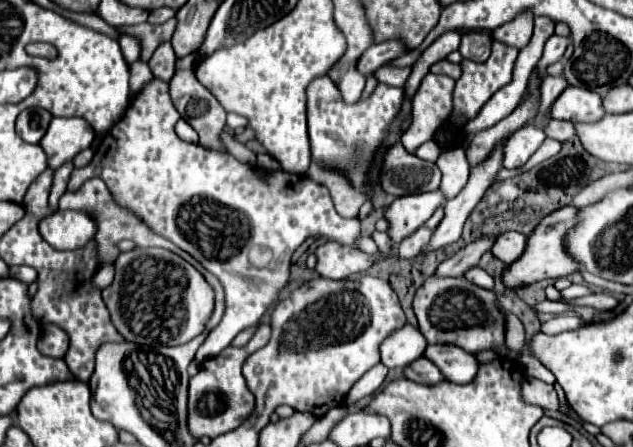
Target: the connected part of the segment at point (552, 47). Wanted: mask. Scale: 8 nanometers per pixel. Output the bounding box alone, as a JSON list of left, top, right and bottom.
[536,34,570,78]

